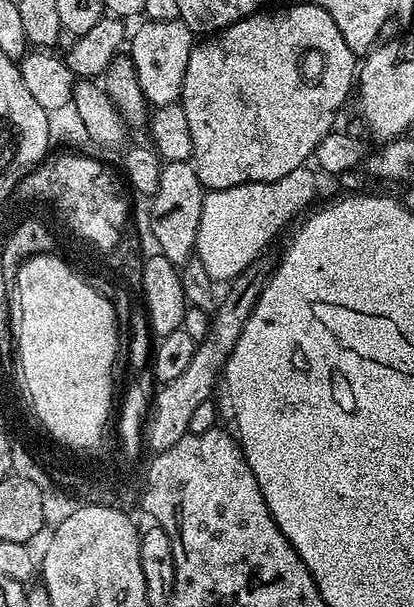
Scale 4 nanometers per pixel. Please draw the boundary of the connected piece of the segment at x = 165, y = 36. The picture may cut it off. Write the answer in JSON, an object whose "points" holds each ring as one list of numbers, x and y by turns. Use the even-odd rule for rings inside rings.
{"points":[[159,20,158,22,142,21,137,31,132,31,127,42,128,57,135,64,135,76,139,76,139,88,143,88,143,96,150,107,156,108,177,102,181,96,183,80,187,76,187,60,195,45,195,35,186,22,180,20]]}

